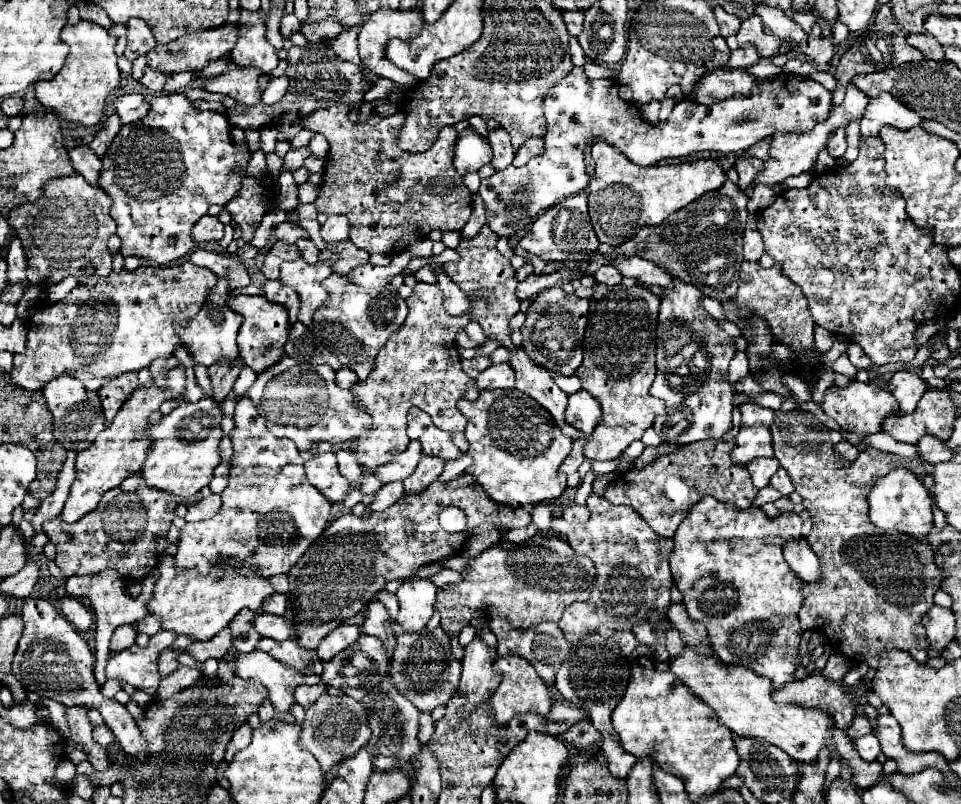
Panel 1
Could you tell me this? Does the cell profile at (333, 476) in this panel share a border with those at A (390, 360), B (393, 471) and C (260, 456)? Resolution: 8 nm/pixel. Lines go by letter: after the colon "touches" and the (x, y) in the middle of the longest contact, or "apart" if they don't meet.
A: apart
B: apart
C: touches (314, 487)

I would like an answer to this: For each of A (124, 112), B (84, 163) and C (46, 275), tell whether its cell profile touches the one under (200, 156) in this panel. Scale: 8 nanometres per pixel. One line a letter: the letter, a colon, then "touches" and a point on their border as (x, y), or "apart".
A: touches (142, 117)
B: touches (99, 172)
C: touches (110, 207)

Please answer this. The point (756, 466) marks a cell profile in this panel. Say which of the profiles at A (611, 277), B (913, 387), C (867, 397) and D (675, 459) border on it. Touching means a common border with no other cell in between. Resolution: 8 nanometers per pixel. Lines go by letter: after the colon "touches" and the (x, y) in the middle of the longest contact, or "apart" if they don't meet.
A: apart
B: apart
C: apart
D: touches (751, 478)

